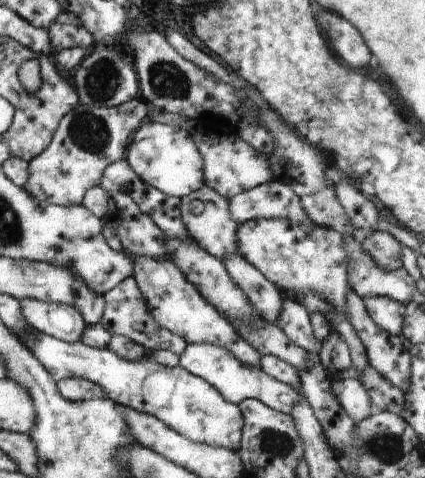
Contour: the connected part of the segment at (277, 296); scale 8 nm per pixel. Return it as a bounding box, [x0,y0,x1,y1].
[224,254,284,324]

